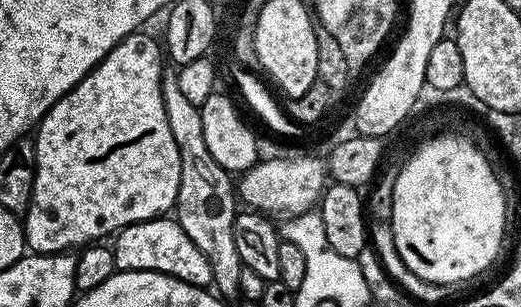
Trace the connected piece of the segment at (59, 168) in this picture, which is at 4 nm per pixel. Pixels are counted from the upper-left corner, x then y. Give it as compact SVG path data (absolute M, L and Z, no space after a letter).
M147 31L130 33L39 122L33 137L37 151L33 195L23 221L27 249L32 254L75 251L110 238L127 225L152 221L174 210L181 159L161 99L165 53L156 41Z

